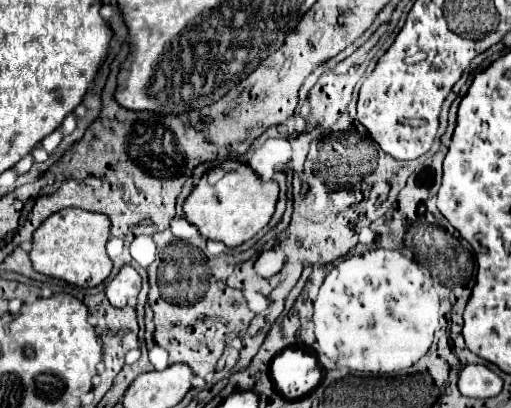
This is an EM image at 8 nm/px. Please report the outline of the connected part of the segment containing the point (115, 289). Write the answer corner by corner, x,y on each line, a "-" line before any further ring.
124,265
120,269
120,273
106,285
106,297
108,297
110,305
126,307
126,305
136,303
140,289
142,289
140,275
134,271
134,267

